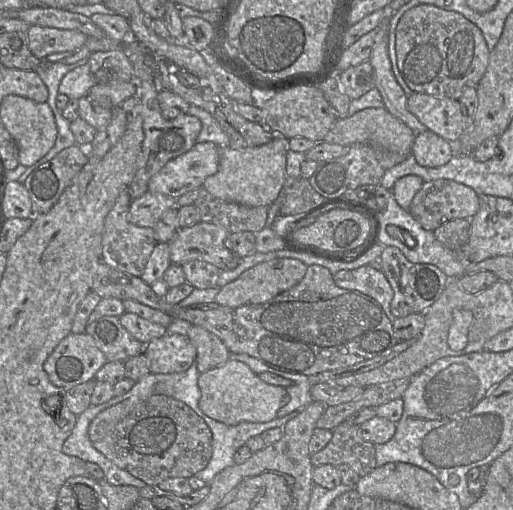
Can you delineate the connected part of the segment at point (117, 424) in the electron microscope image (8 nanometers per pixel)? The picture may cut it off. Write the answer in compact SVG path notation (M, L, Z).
M165 395L124 400L100 412L88 429L92 445L118 468L142 480L148 486L183 477L189 479L202 471L212 456L212 432L204 420L184 402Z

